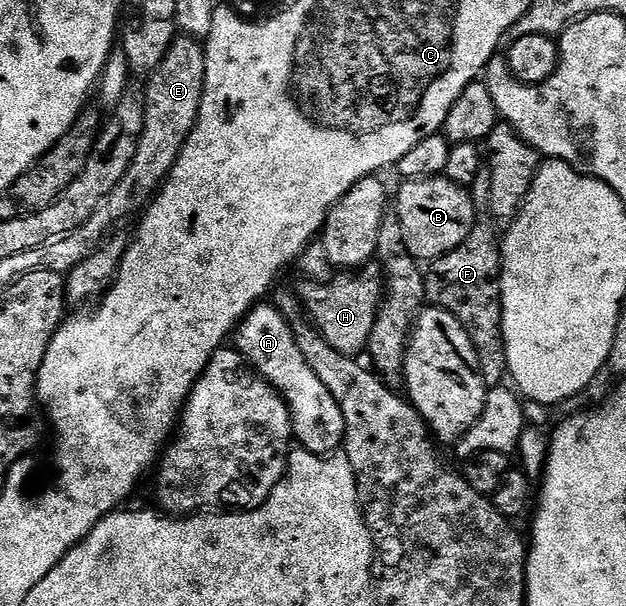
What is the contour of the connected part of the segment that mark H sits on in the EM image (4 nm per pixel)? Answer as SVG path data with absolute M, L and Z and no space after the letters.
M372 262L350 274L336 274L327 284L303 280L300 285L297 288L299 299L325 342L341 354L358 357L358 352L370 345L379 310L383 307L385 281L378 263Z

